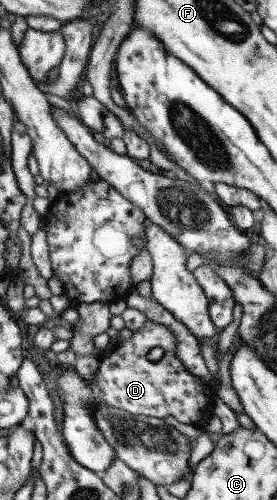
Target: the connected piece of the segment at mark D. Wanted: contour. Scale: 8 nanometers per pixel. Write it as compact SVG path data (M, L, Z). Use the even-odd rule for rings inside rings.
M149 319L142 329L133 333L130 339L121 341L118 349L105 349L107 356L100 358L93 382L83 379L72 367L65 367L56 379L56 391L64 404L63 435L79 464L95 473L107 471L117 457L115 448L95 420L96 410L100 406L112 406L137 416L161 419L171 416L179 423L201 427L206 427L207 421L215 417L217 391L183 364L178 356L175 333L169 327ZM155 347L162 348L164 352L159 361L152 362L147 355Z

